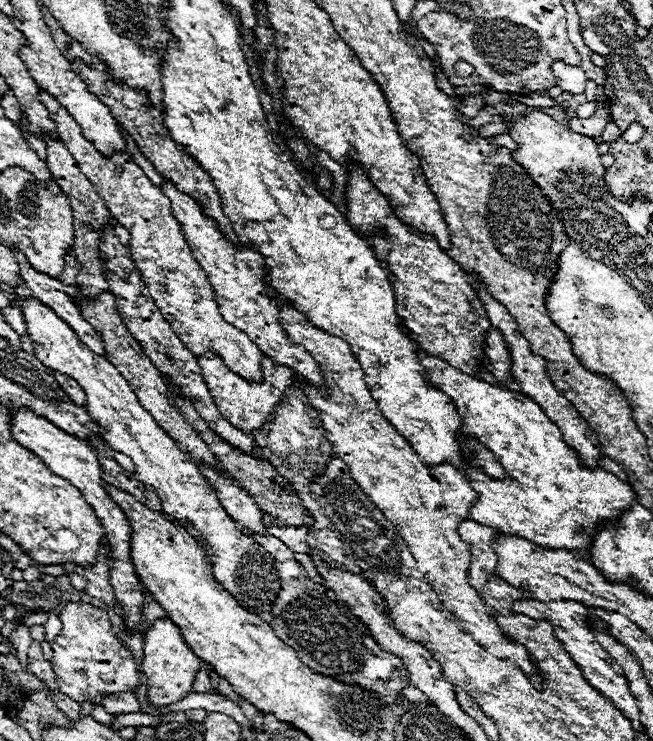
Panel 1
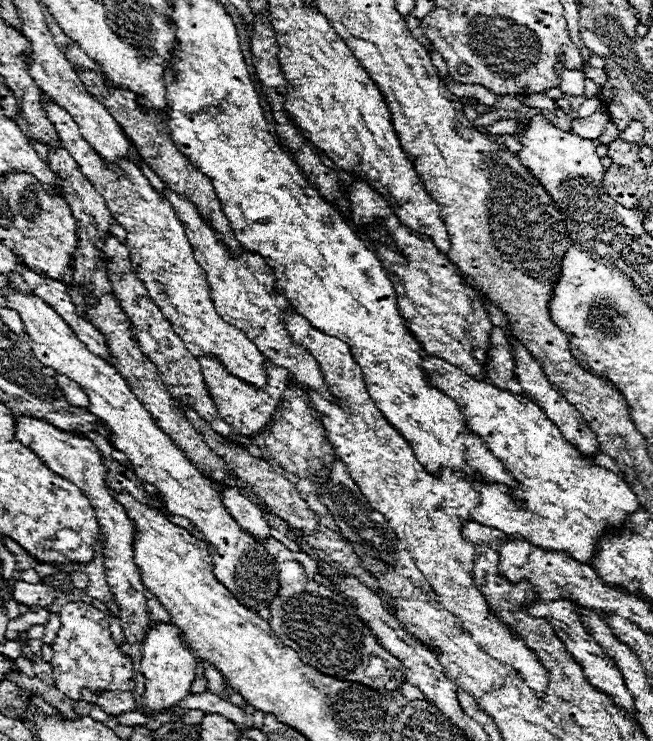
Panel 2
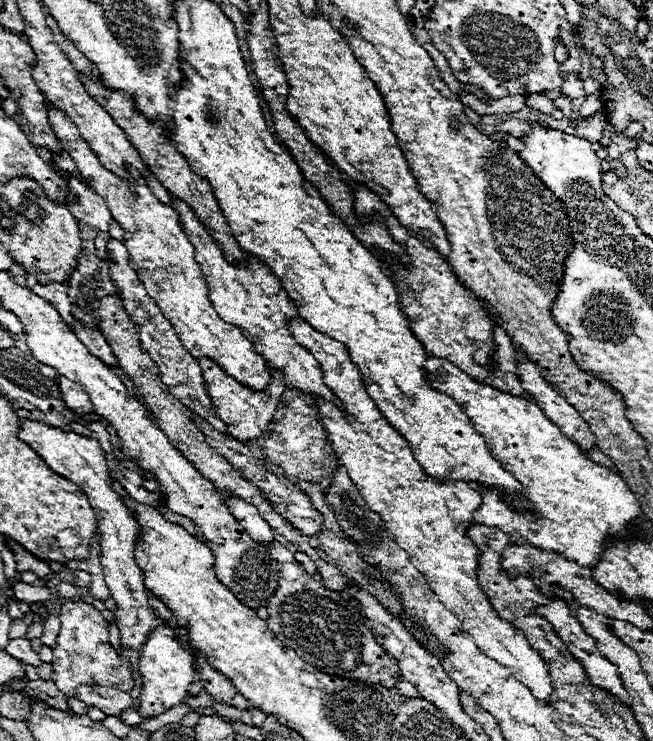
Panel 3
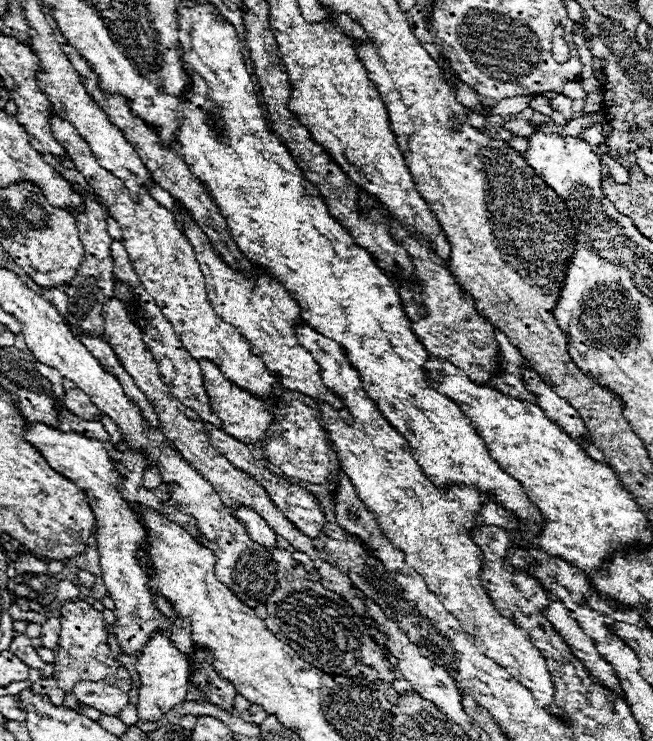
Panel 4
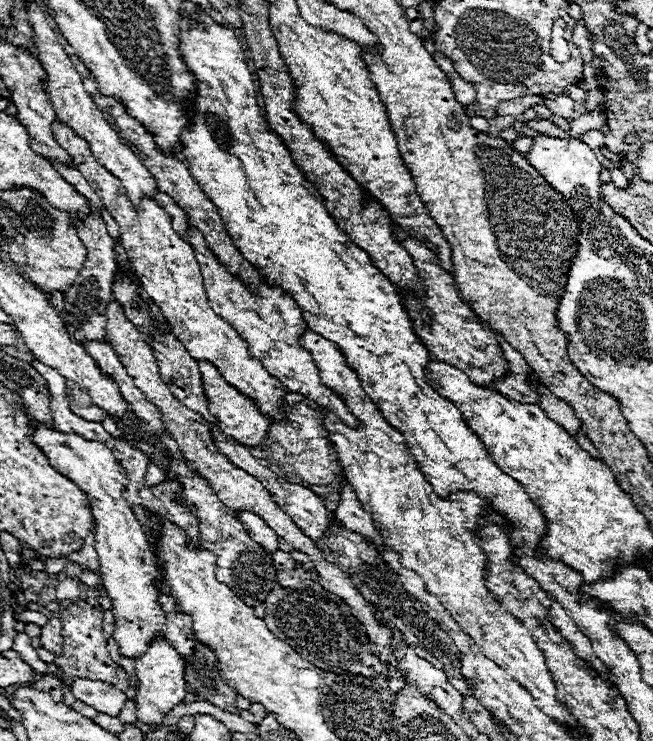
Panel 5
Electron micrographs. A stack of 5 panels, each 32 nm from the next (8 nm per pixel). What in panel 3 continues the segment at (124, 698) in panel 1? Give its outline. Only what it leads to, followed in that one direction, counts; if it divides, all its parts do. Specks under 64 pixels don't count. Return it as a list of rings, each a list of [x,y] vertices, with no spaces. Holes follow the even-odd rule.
[[[80,686],[78,698],[88,706],[100,708],[108,716],[120,716],[126,708],[132,708],[132,696],[128,692],[120,692],[118,688]]]

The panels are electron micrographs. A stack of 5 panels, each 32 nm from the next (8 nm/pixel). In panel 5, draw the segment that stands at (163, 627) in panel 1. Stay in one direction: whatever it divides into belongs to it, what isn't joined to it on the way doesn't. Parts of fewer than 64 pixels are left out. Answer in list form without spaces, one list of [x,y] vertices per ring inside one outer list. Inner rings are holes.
[[[164,638],[152,640],[148,652],[136,658],[136,676],[138,676],[138,692],[136,692],[136,716],[144,724],[160,724],[162,718],[186,696],[186,680],[184,680],[184,658],[178,654],[174,646],[170,646]]]

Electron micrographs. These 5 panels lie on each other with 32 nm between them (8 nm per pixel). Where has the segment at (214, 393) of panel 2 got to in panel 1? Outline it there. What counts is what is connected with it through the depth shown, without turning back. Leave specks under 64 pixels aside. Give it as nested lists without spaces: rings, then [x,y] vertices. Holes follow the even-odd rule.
[[[202,354],[198,358],[198,364],[202,368],[202,376],[206,380],[206,386],[212,392],[214,402],[218,404],[218,410],[222,412],[222,416],[226,416],[230,420],[230,424],[234,424],[236,428],[240,428],[244,432],[262,428],[262,424],[270,416],[272,408],[278,404],[282,392],[296,382],[296,372],[292,368],[280,366],[268,356],[262,358],[262,372],[264,372],[264,382],[262,384],[246,380],[246,378],[240,378],[236,372],[232,372],[222,362],[222,358],[218,354]]]

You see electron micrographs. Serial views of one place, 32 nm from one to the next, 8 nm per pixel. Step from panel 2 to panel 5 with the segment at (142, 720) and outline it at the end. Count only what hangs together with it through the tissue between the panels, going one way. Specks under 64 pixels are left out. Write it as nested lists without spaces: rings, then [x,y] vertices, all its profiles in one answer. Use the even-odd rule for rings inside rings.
[[[128,700],[126,706],[122,708],[122,712],[118,714],[118,718],[120,718],[122,724],[134,724],[134,722],[138,720],[138,718],[136,718],[136,704],[134,704],[132,700]]]

